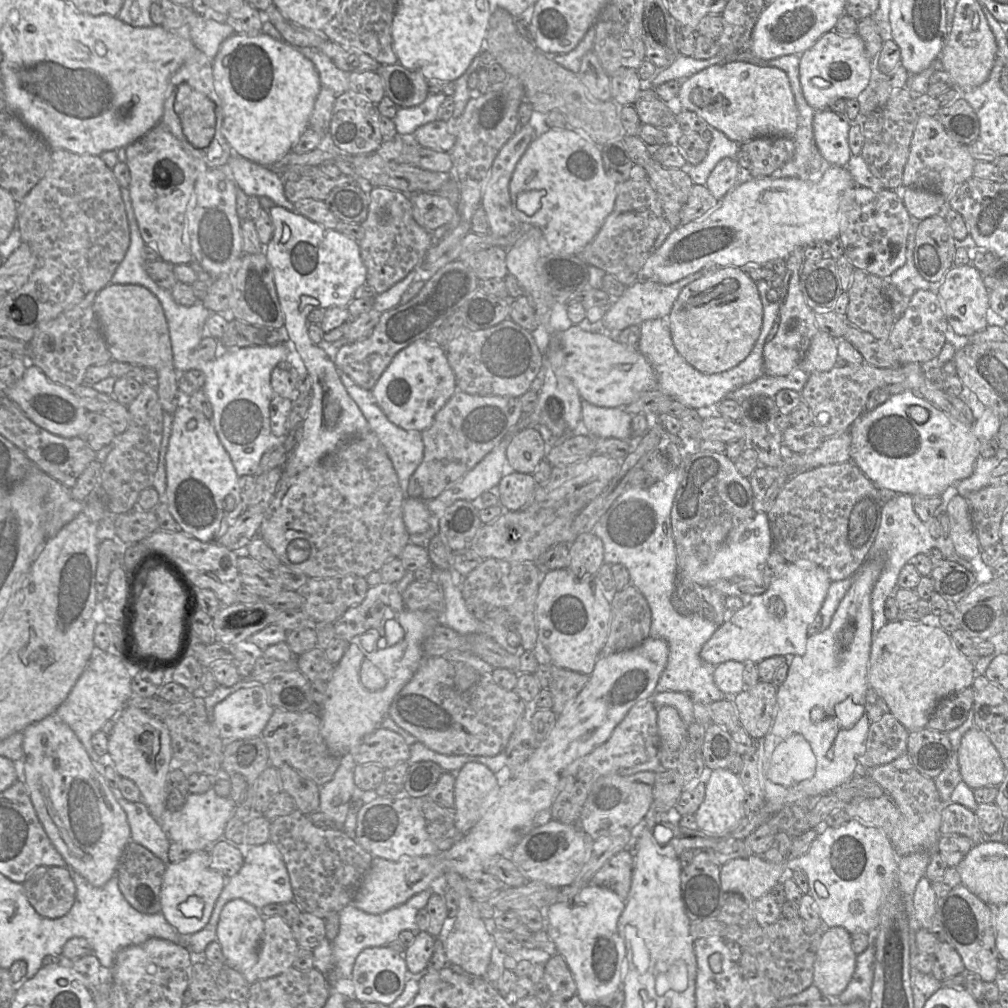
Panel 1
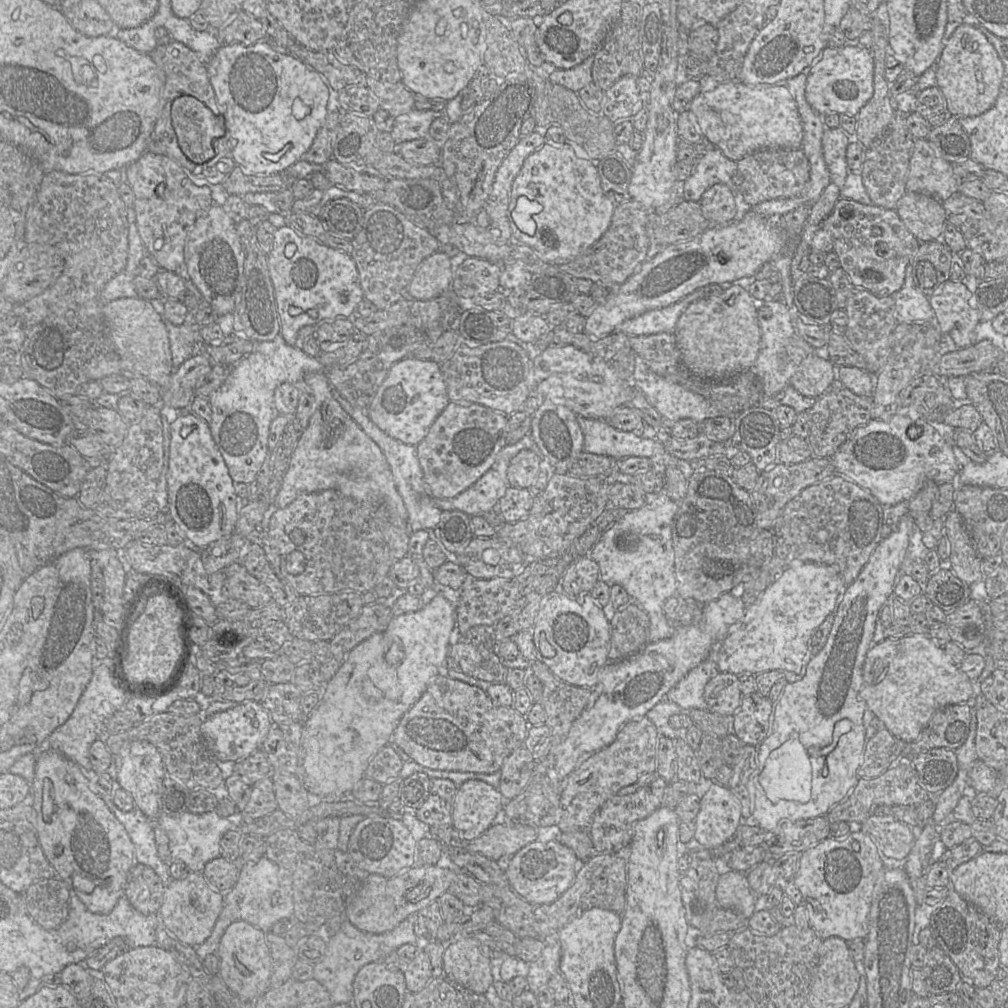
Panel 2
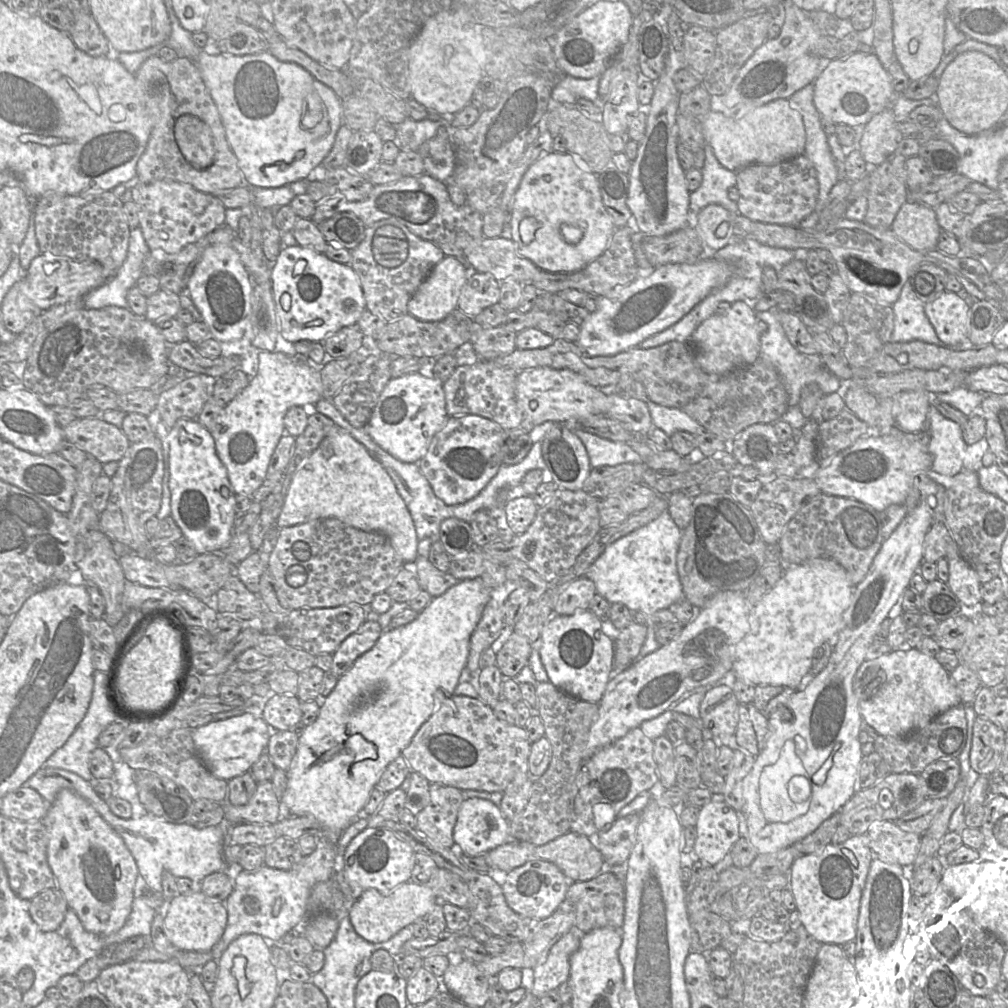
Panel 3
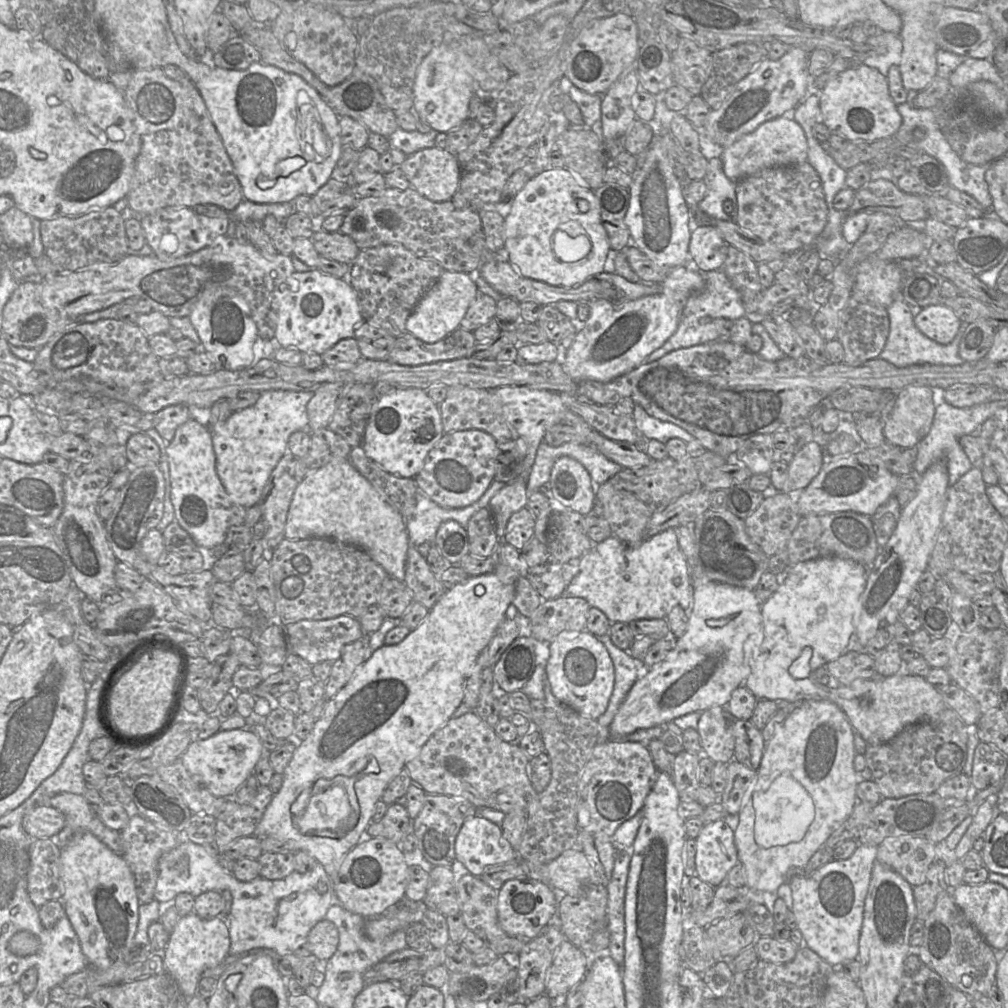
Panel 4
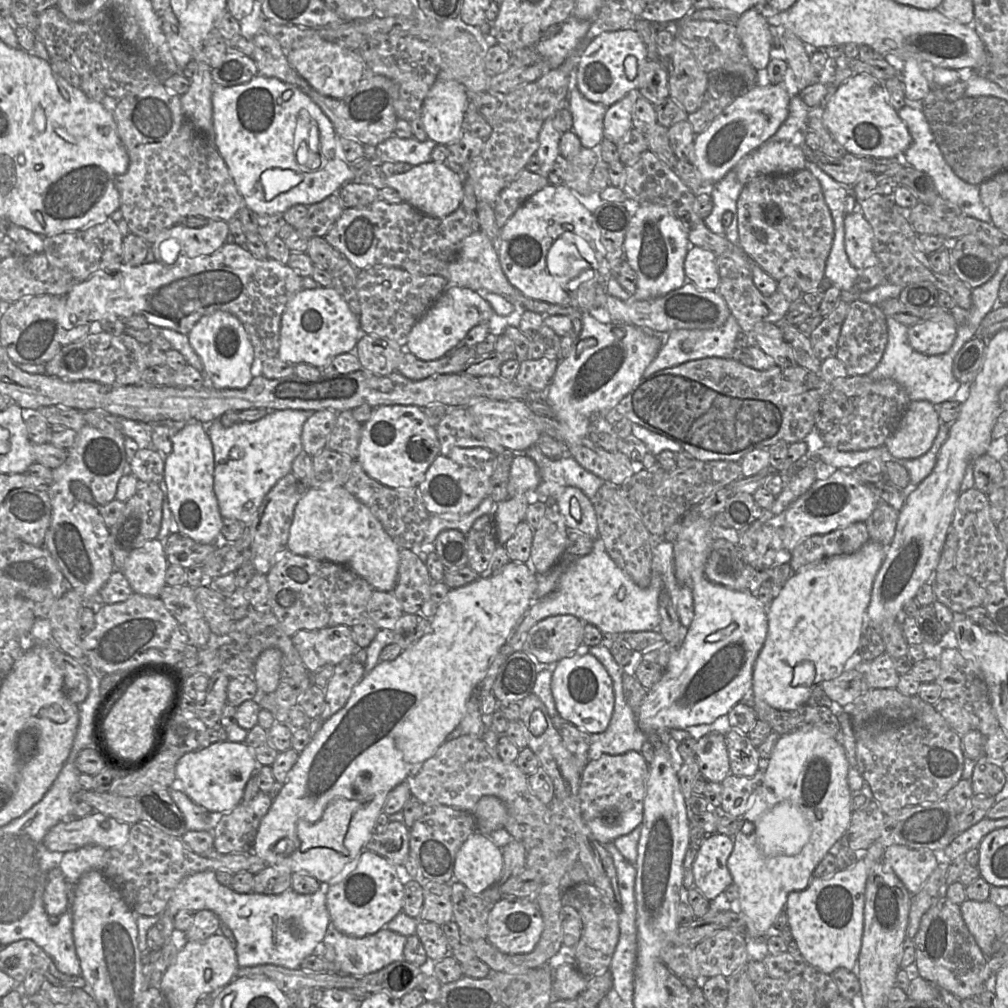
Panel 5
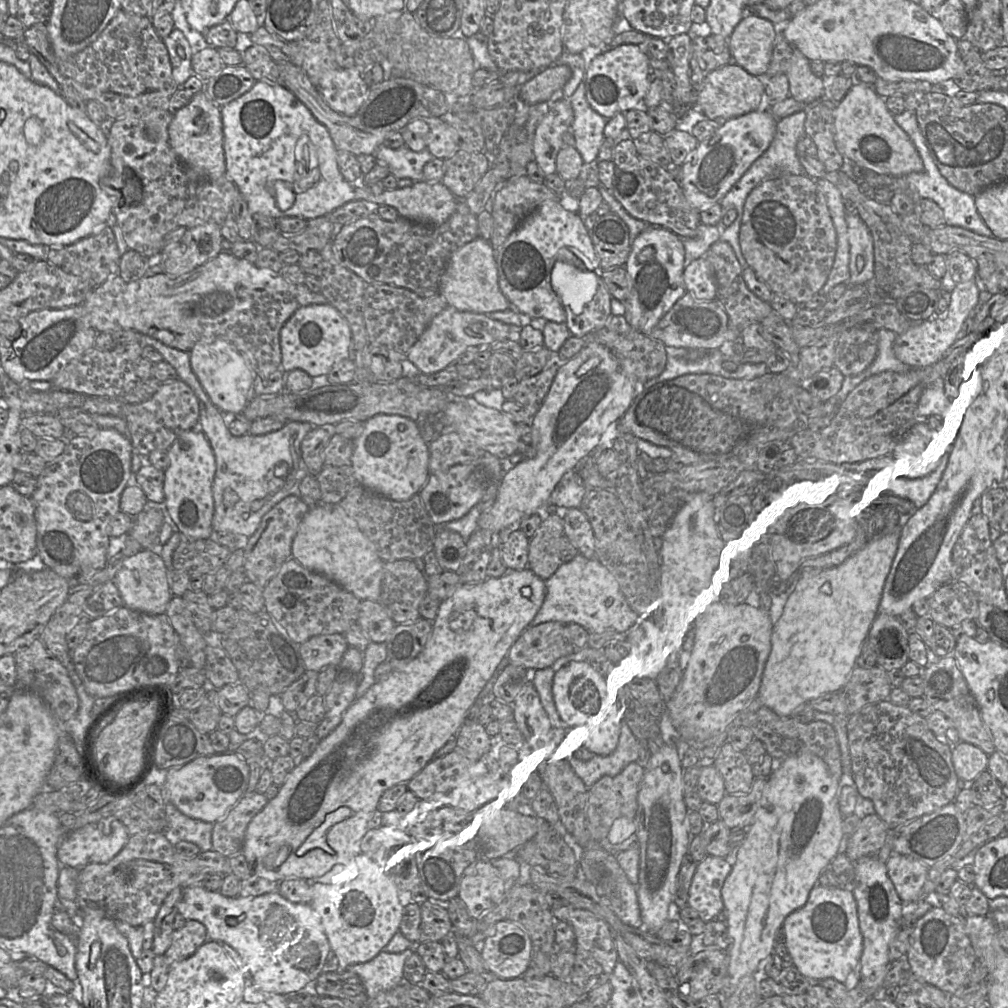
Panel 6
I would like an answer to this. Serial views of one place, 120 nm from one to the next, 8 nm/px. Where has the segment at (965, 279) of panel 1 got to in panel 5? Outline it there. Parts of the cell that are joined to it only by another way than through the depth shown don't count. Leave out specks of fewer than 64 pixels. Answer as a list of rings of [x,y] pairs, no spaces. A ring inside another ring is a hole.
[[[940,313],[929,320],[923,320],[908,329],[911,347],[926,355],[946,353],[952,346],[958,330],[958,323],[950,313]]]

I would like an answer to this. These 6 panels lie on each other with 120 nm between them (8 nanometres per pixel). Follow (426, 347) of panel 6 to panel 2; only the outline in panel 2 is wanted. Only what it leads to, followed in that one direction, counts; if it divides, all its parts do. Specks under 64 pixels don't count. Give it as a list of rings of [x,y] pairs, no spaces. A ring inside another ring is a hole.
[[[438,251],[425,258],[417,268],[409,286],[409,298],[427,301],[451,290],[454,279],[450,257]]]

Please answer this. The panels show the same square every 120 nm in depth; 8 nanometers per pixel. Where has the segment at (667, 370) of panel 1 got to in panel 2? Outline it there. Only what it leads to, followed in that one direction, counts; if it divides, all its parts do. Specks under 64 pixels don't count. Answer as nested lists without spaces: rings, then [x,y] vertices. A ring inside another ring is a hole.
[[[779,300],[756,301],[758,321],[760,325],[760,348],[757,359],[751,368],[763,383],[765,397],[772,397],[790,385],[791,379],[801,362],[810,354],[828,358],[827,350],[815,350],[805,342],[794,330],[788,309]],[[637,355],[635,358],[635,369],[631,383],[636,390],[644,394],[647,401],[654,406],[664,420],[670,424],[685,418],[691,419],[697,424],[701,424],[711,417],[723,415],[713,403],[708,401],[702,395],[693,392],[678,382],[674,382],[654,373],[644,360]]]

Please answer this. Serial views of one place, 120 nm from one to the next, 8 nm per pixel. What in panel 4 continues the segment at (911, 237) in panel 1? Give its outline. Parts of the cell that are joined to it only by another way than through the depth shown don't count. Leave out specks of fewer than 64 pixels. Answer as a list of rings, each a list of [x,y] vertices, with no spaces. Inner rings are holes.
[[[898,295],[895,301],[887,307],[890,319],[890,333],[880,357],[897,367],[914,364],[959,365],[964,362],[959,356],[959,344],[968,323],[962,323],[958,333],[949,344],[940,344],[924,335],[915,325],[915,315],[905,301],[903,295]]]

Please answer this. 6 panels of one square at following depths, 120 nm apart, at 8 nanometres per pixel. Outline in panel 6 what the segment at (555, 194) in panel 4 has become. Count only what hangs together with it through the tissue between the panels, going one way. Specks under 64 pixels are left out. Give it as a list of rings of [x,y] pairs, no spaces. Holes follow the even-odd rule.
[[[546,200],[528,214],[506,241],[495,250],[495,260],[498,271],[498,283],[503,295],[511,305],[530,318],[543,318],[546,321],[565,323],[565,309],[551,286],[552,269],[557,261],[561,248],[567,248],[580,262],[580,267],[592,271],[596,275],[603,274],[599,257],[597,256],[588,230],[579,213],[565,210],[559,200]]]

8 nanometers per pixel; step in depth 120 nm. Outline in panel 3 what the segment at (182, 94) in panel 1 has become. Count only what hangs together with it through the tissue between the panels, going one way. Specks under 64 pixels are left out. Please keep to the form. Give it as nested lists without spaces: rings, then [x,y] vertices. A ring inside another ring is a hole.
[[[184,114],[175,121],[174,136],[185,160],[196,169],[208,167],[214,158],[214,141],[209,125],[197,116]]]

